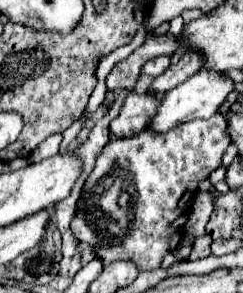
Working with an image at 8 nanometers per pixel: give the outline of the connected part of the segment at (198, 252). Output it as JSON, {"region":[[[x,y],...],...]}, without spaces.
{"region":[[[203,235],[197,237],[192,245],[192,251],[189,255],[188,260],[195,261],[211,255],[211,249],[209,249],[209,243],[213,243],[213,239],[209,235]]]}

